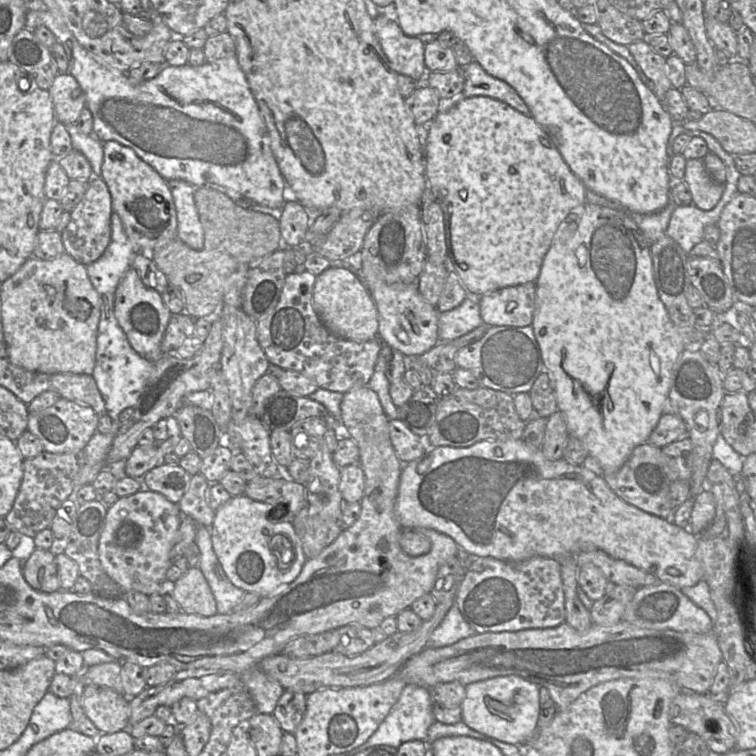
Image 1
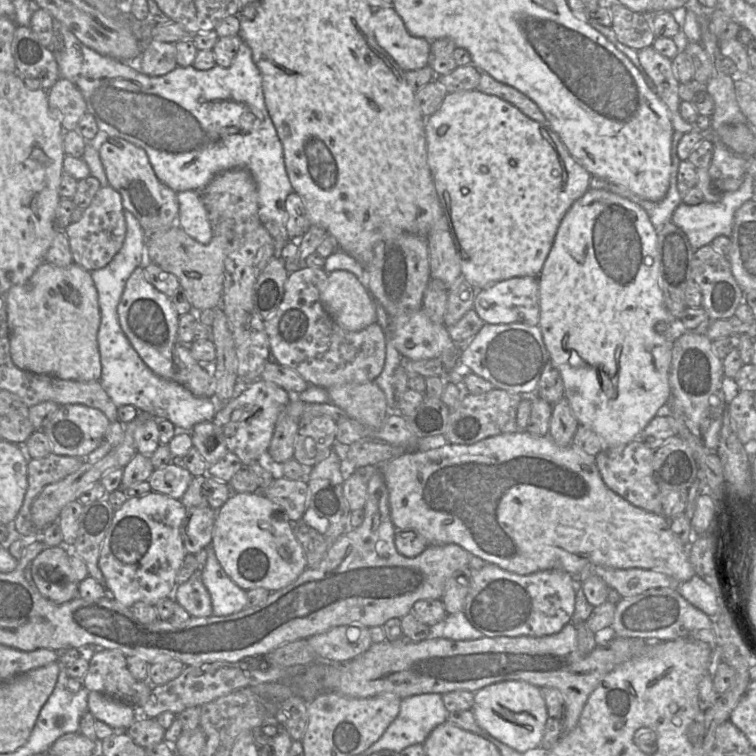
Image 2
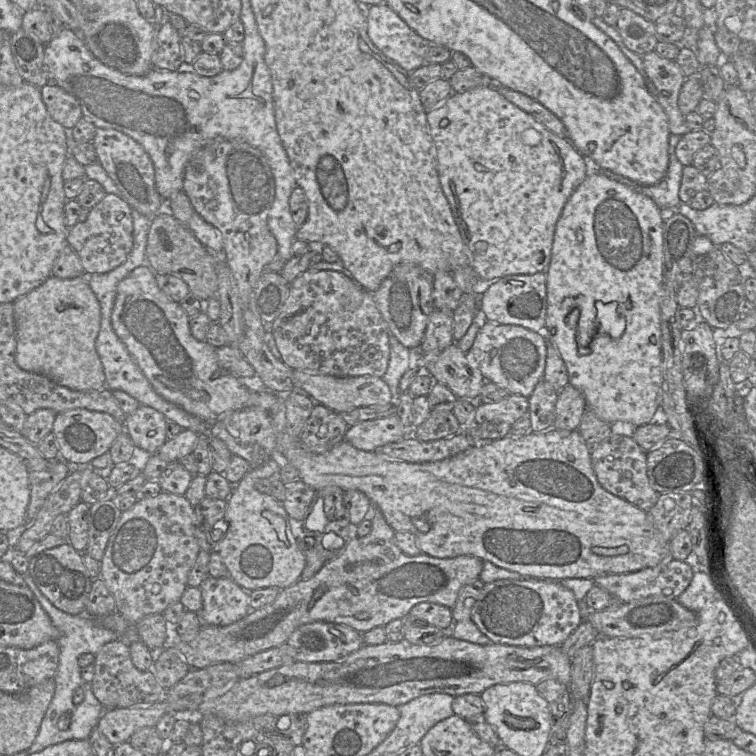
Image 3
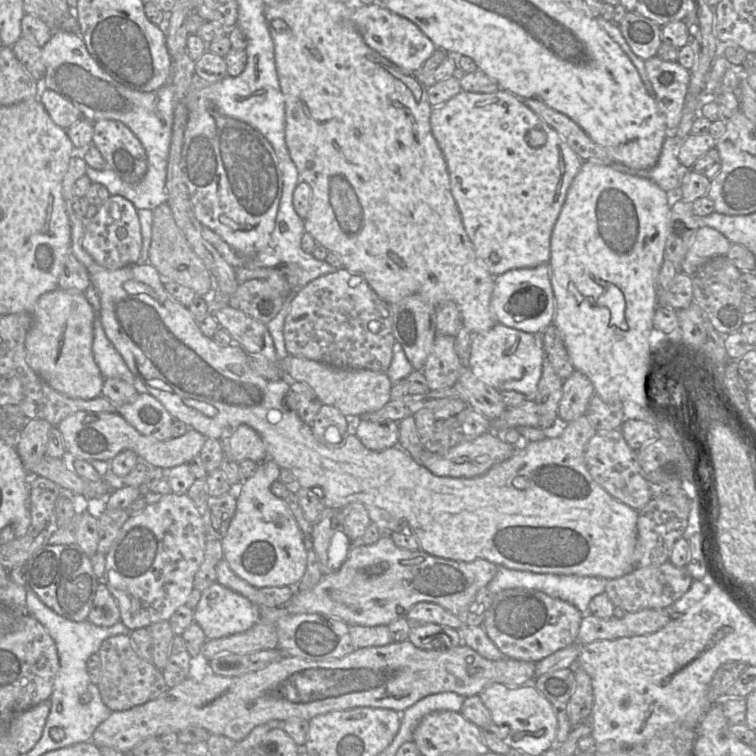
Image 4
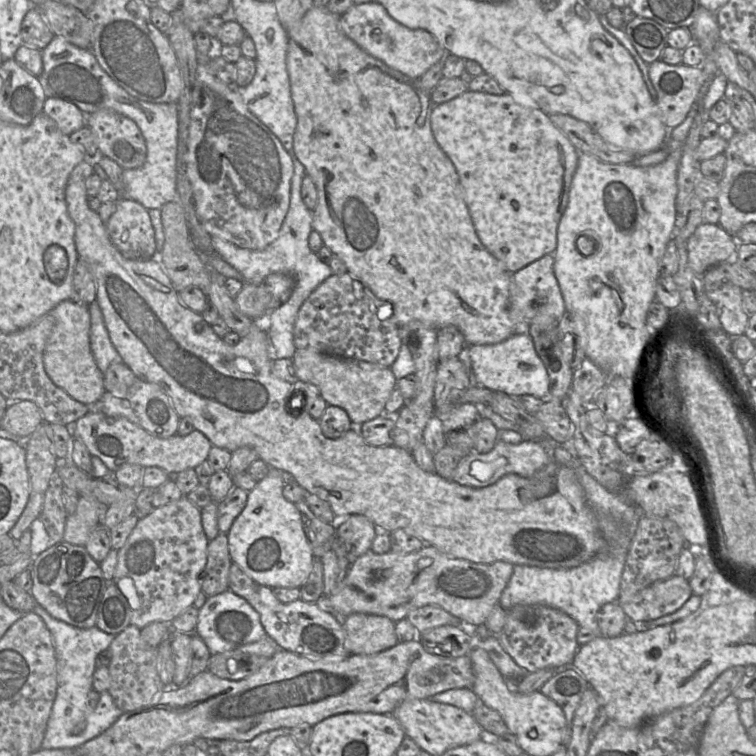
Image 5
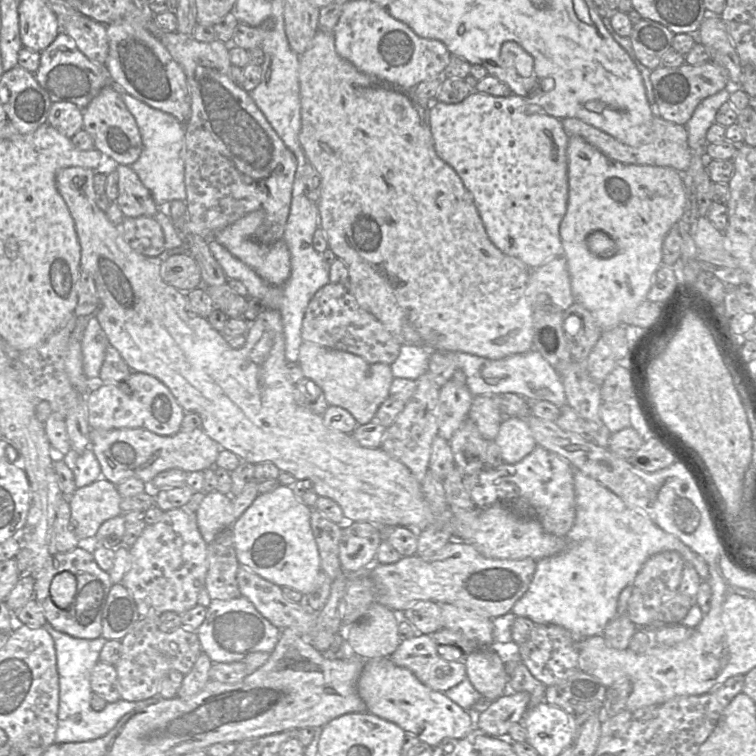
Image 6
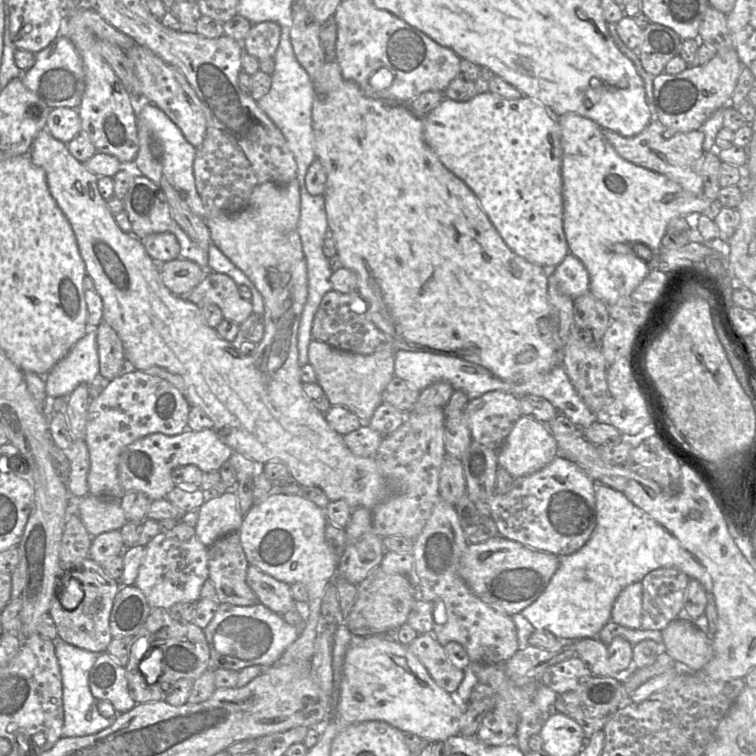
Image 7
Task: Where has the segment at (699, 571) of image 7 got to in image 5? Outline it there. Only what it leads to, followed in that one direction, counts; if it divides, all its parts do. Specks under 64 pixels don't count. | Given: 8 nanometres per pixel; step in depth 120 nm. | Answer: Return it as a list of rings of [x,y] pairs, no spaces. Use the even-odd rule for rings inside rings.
[[[554,446],[551,449],[551,459],[574,470],[588,505],[599,519],[601,532],[607,543],[606,549],[591,560],[572,568],[552,569],[515,565],[499,603],[505,610],[516,605],[544,605],[566,613],[579,627],[594,627],[600,608],[619,599],[626,557],[642,513],[633,503],[610,492],[592,477],[569,446]]]

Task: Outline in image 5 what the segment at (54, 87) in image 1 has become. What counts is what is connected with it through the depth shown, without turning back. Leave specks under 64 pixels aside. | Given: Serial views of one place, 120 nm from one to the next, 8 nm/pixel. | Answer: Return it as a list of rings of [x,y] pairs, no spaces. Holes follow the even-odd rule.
[[[47,97],[43,105],[43,112],[55,121],[61,132],[67,136],[86,124],[86,114],[73,103],[62,99]]]

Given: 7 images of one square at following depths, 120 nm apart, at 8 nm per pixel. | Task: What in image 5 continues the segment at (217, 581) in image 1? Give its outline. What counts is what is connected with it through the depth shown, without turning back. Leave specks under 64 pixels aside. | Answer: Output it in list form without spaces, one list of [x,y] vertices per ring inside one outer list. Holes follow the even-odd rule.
[[[230,589],[207,597],[205,604],[199,609],[194,633],[205,642],[212,655],[238,649],[242,645],[257,642],[267,636],[259,613],[247,600]]]

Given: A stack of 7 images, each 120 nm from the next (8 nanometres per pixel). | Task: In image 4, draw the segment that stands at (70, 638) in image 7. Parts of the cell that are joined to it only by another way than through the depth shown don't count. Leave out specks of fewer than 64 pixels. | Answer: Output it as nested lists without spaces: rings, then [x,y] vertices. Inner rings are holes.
[[[45,544],[27,562],[27,587],[58,615],[75,622],[88,619],[100,580],[94,573],[91,557],[74,544]]]

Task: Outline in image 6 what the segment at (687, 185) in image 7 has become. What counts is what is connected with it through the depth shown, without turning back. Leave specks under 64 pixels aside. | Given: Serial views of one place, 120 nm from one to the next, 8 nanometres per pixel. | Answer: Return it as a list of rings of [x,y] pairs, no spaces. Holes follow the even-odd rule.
[[[659,115],[654,116],[650,134],[640,146],[626,145],[606,132],[577,118],[565,118],[561,121],[568,136],[582,137],[608,158],[617,162],[632,165],[670,167],[678,172],[686,171],[691,162],[692,154],[688,144],[688,133],[684,125],[669,122]]]

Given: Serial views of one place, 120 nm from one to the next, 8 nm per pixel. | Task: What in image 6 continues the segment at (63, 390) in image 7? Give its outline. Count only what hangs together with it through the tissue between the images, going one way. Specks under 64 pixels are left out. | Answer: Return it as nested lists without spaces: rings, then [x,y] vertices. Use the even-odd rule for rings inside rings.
[[[96,316],[88,317],[81,340],[81,351],[83,372],[89,380],[99,376],[108,344]]]

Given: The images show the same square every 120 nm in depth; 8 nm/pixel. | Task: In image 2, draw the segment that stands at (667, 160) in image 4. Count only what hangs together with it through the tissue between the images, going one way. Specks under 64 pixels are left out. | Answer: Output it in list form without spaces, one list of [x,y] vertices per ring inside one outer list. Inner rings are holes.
[[[674,131],[673,134],[675,142],[671,155],[672,170],[670,173],[669,189],[665,197],[659,202],[651,202],[633,193],[634,196],[630,199],[639,204],[647,212],[652,225],[656,229],[661,228],[665,223],[671,221],[674,211],[682,202],[682,195],[677,189],[677,174],[680,164],[680,159],[677,155],[677,147],[684,134],[677,131]]]

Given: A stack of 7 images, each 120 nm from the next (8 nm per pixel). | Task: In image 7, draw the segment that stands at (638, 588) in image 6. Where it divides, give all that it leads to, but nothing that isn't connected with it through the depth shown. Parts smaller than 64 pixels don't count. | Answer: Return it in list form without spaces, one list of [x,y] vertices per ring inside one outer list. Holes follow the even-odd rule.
[[[658,568],[643,578],[642,630],[662,631],[682,616],[689,580],[678,568]]]

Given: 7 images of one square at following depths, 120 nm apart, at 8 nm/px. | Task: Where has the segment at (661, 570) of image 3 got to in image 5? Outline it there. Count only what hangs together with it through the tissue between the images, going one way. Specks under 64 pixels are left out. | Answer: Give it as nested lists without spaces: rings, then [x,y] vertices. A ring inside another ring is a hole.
[[[674,574],[642,589],[630,601],[619,604],[634,622],[647,622],[674,613],[691,596],[689,581]]]

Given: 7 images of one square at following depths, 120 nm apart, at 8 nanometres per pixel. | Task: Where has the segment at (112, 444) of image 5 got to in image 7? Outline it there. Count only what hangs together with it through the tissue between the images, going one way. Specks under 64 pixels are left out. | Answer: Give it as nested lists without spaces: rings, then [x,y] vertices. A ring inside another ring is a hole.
[[[185,429],[173,436],[153,433],[134,441],[124,449],[119,459],[118,475],[125,492],[140,491],[151,500],[157,500],[166,498],[176,487],[172,480],[172,472],[176,468],[196,465],[204,473],[219,471],[233,453],[234,450],[223,443],[213,429],[201,431]]]

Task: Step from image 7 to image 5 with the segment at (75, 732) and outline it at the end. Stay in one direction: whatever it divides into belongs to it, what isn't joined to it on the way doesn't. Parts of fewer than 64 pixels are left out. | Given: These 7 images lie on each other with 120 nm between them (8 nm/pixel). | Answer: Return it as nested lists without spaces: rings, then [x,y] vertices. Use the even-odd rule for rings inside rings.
[[[39,604],[34,606],[32,612],[42,619],[51,634],[57,673],[56,697],[41,748],[58,749],[80,746],[103,733],[123,714],[123,711],[115,705],[108,691],[99,693],[99,701],[94,709],[88,706],[87,701],[88,693],[93,689],[96,657],[100,652],[109,648],[115,636],[101,631],[96,626],[87,629],[71,626],[52,617]],[[79,721],[86,721],[86,728],[81,734],[73,735],[72,730]]]

